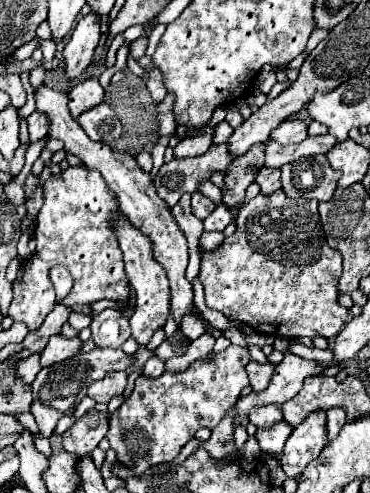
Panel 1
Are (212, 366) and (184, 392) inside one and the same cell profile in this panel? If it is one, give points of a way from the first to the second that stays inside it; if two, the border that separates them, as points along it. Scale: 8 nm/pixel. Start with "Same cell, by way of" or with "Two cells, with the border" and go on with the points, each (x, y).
Same cell, by way of (207, 382), (189, 396)

